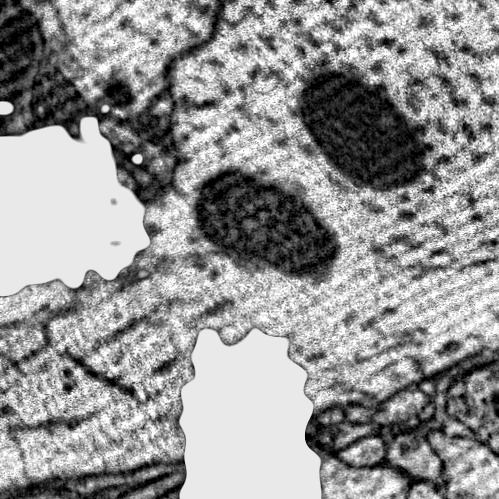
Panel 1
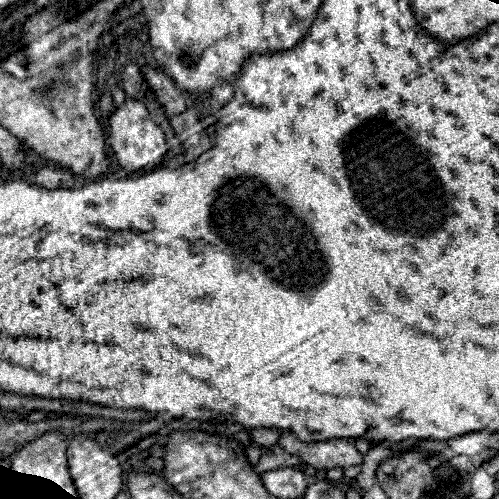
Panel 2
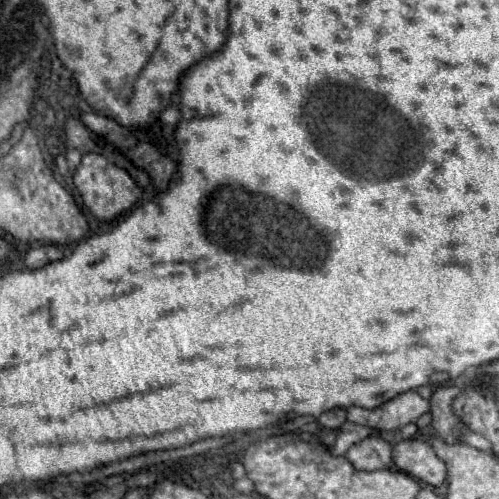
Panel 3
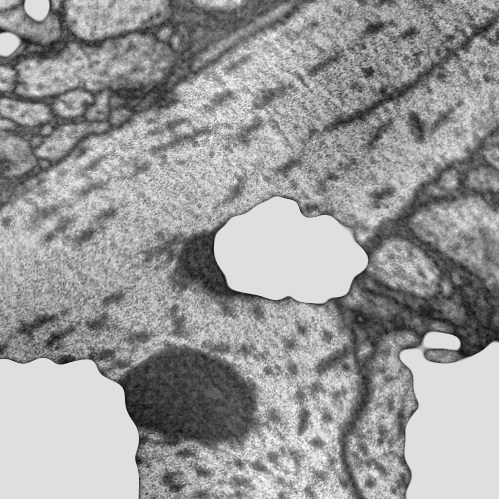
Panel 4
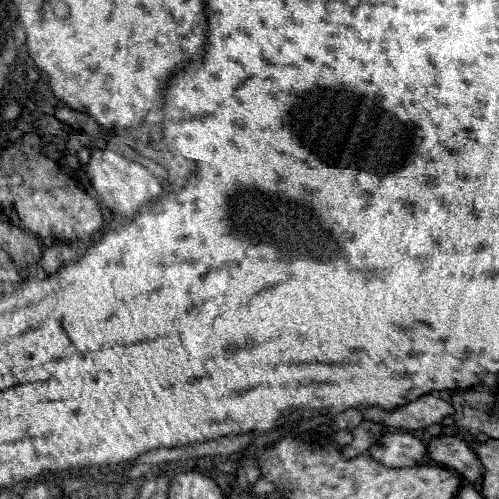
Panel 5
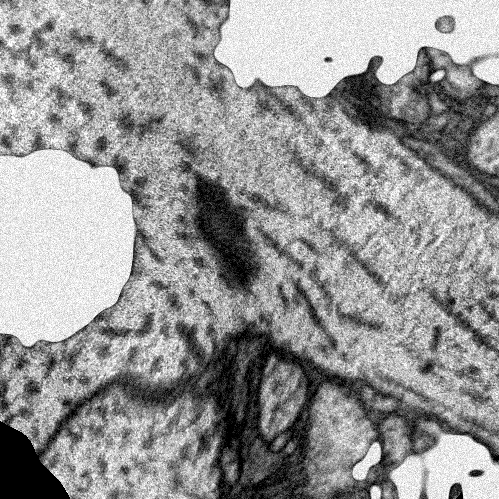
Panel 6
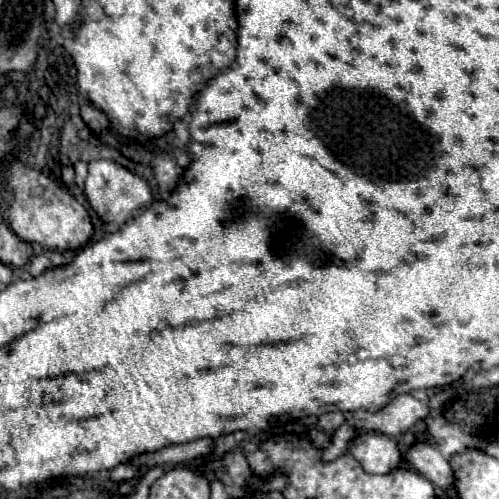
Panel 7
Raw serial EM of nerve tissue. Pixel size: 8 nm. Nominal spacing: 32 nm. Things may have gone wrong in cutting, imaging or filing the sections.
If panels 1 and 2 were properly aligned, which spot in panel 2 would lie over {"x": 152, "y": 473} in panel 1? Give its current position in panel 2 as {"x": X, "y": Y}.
{"x": 83, "y": 408}

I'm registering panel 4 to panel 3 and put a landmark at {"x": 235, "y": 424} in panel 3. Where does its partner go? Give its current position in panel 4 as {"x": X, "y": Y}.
{"x": 197, "y": 80}

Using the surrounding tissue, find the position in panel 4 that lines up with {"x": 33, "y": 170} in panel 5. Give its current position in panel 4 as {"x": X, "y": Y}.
{"x": 486, "y": 253}

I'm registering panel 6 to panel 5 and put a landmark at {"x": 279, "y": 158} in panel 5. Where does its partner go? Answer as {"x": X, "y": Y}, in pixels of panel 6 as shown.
{"x": 166, "y": 259}

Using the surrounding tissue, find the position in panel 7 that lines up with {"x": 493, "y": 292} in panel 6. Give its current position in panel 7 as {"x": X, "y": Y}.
{"x": 61, "y": 418}

